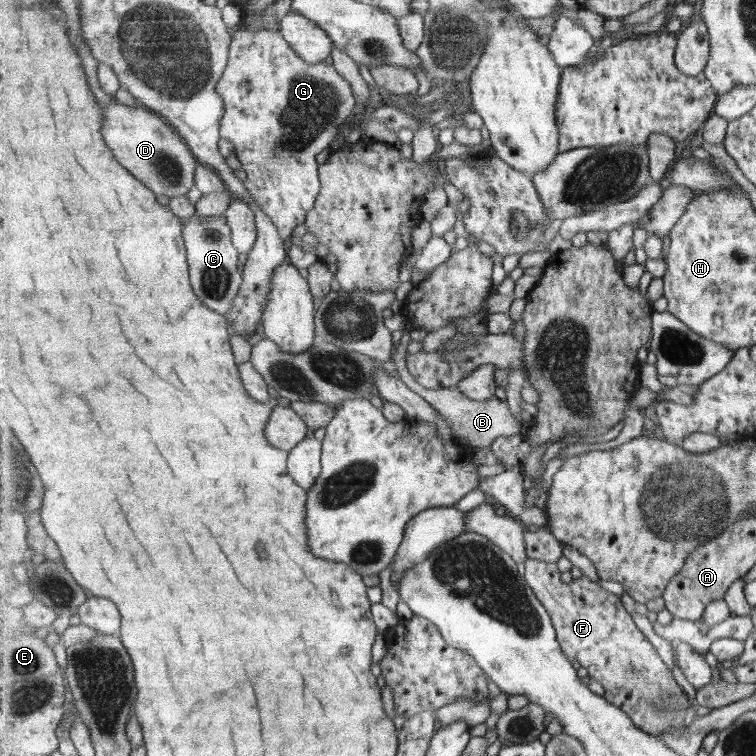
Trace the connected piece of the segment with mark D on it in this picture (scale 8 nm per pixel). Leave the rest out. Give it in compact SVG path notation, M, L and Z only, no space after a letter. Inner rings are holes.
M115 103L103 106L103 136L109 142L117 160L129 169L147 188L157 195L175 197L186 195L196 187L197 165L192 149L183 140L176 128L161 114L145 106L131 107Z

